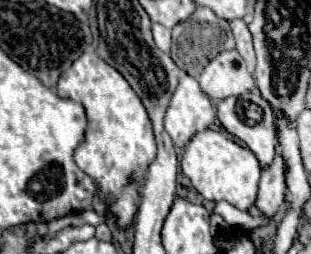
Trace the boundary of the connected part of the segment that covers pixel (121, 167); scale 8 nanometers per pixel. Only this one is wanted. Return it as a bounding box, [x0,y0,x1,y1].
[57,53,155,227]

